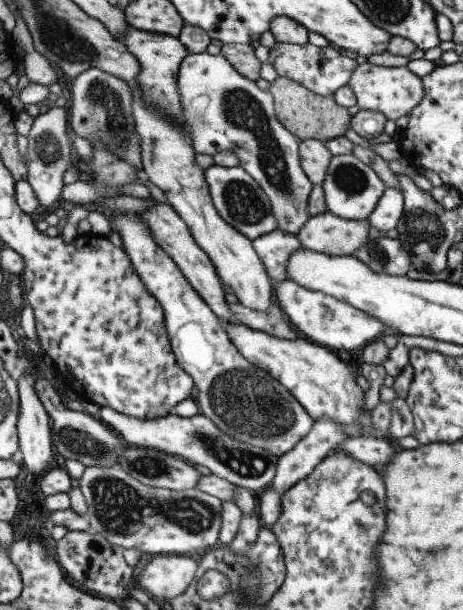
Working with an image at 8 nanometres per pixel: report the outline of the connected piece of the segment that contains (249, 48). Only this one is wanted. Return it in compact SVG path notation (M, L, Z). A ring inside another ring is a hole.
M224 44L221 53L242 77L250 81L258 81L261 78L261 62L255 56L255 45Z

